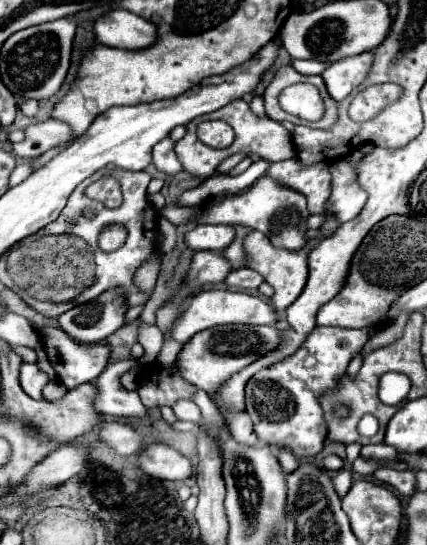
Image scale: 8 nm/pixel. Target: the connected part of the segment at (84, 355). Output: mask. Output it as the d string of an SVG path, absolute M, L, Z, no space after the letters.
M42 328L42 330L38 330L38 334L40 334L40 340L42 340L44 350L48 354L48 360L52 364L52 368L56 370L58 380L68 390L76 388L84 382L94 382L102 374L102 370L106 368L110 354L112 354L110 346L106 346L106 344L80 344L80 342L72 340L68 334L64 334L60 328Z

